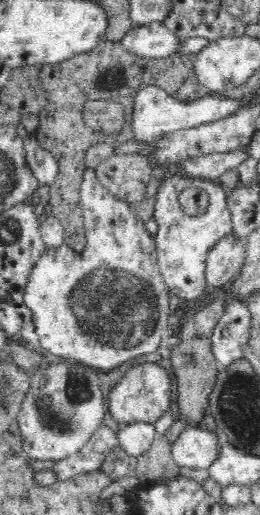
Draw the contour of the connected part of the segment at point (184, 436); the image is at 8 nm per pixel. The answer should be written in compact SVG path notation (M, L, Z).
M203 424L186 426L173 443L172 454L180 469L210 469L220 459L222 443L218 433Z

